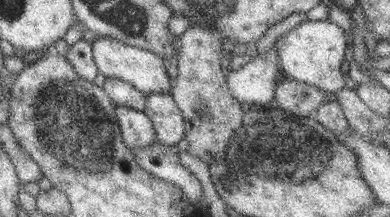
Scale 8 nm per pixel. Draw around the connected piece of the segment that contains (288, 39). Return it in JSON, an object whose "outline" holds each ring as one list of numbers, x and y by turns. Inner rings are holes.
{"outline":[[329,19,302,21,279,37,275,46,282,79,291,78,335,94,346,87,348,75,344,54,349,45,344,30,336,23]]}

